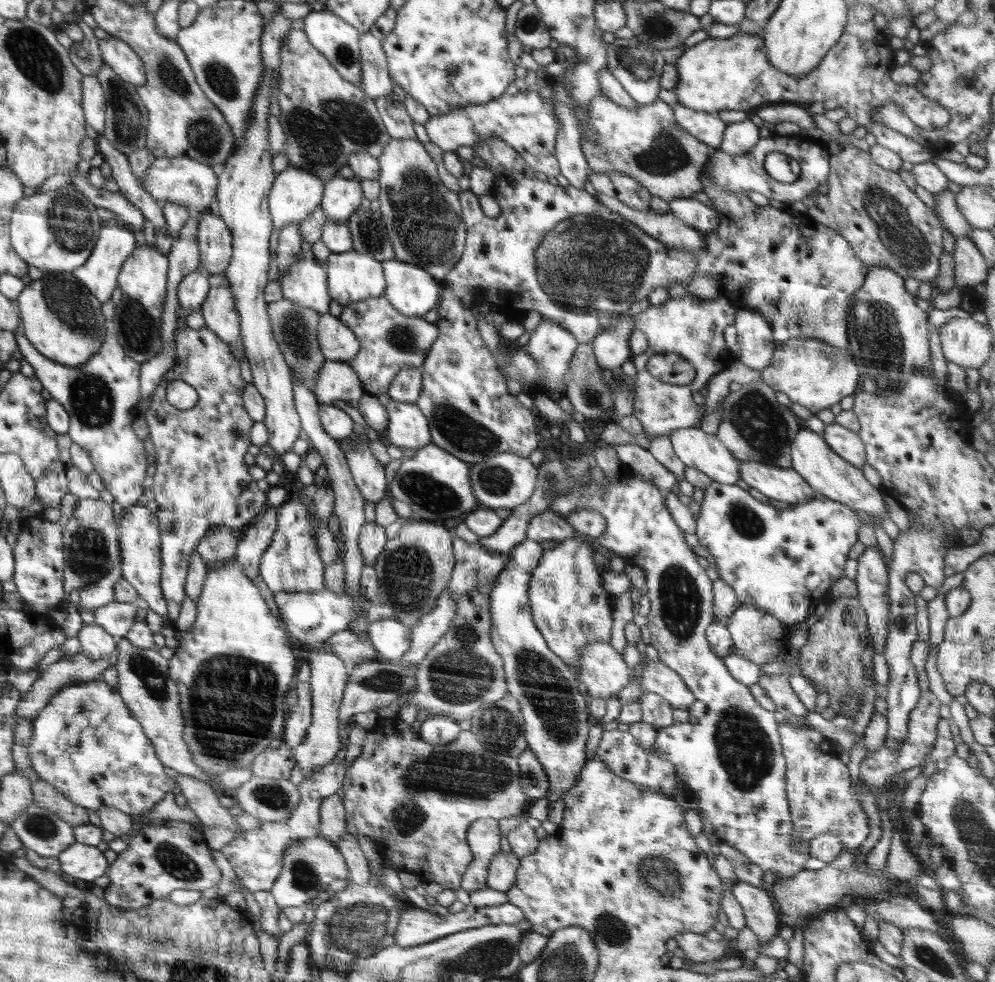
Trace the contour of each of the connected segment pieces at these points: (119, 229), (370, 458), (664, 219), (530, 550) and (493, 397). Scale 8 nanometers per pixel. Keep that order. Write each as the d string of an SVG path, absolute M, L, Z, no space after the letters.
M109 220L102 222L101 237L98 238L96 248L94 248L89 260L81 266L80 269L73 270L73 274L79 279L92 293L100 299L102 303L108 302L114 288L116 288L116 276L120 276L124 262L128 260L134 249L136 249L136 240L132 236L132 232L128 232L124 228L123 222L120 220Z
M370 440L353 449L344 445L345 459L365 502L377 505L382 497L388 494L388 486L384 476L384 465L372 454L369 444Z
M597 192L598 202L662 244L685 251L699 251L705 245L702 233L687 226L667 211L656 214L650 209L632 210L617 198Z
M524 539L506 558L506 568L491 589L490 638L503 660L508 694L519 704L525 724L525 745L542 763L549 789L549 811L570 788L576 786L582 767L587 763L585 743L589 735L589 712L578 690L574 672L554 654L534 625L528 600L530 573L538 566L544 550L540 542Z
M442 283L444 291L439 298L438 316L435 325L439 335L432 343L422 364L422 386L415 405L428 419L431 443L446 449L446 452L461 458L469 464L478 463L500 453L516 453L518 456L530 456L538 448L539 434L534 424L535 410L530 410L517 397L511 395L506 387L507 380L492 358L488 346L477 329L477 319L468 308L464 308L461 298L456 298L450 287Z

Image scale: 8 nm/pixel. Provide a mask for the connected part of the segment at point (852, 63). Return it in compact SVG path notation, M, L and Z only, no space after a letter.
M854 3L847 7L847 25L842 31L837 43L822 57L822 60L815 66L810 74L802 75L802 78L794 78L792 75L782 74L780 70L776 70L773 64L770 64L765 53L764 37L755 34L749 35L738 31L729 38L710 37L700 41L693 47L688 47L675 62L678 72L678 85L675 92L677 96L677 104L686 106L690 110L696 112L717 114L719 111L735 110L748 111L761 104L801 104L808 106L814 102L825 102L835 100L838 108L843 108L848 114L848 118L852 119L859 126L866 128L867 132L874 135L877 144L890 149L896 153L904 162L911 162L913 165L928 161L933 161L933 154L920 143L907 138L896 130L884 127L876 121L872 121L872 116L886 104L894 104L898 108L902 108L904 114L910 118L915 125L929 131L939 130L946 126L950 121L950 114L938 106L936 102L930 102L928 98L920 94L914 87L904 84L896 84L890 80L890 71L898 64L894 60L894 49L888 36L882 30L876 27L874 23L874 10L862 3Z

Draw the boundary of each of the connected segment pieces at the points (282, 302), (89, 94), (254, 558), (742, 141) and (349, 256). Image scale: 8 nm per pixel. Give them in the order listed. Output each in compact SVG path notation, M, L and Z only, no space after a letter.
M284 297L276 302L267 303L267 313L272 334L282 352L282 357L291 370L292 380L303 382L303 385L312 391L315 387L312 382L315 382L322 365L326 362L324 356L320 354L321 346L317 337L317 326L321 314L314 309L306 309L302 305L294 304Z
M94 75L82 79L82 112L86 118L86 137L97 141L105 129L106 102L102 86Z
M279 506L267 507L256 524L243 530L234 560L240 564L242 574L248 576L254 586L258 588L258 592L268 604L270 611L280 620L281 626L285 630L273 593L267 588L259 574L262 555L267 550L267 546L270 546L276 532L278 511Z
M750 119L729 124L724 132L720 151L730 155L744 155L761 140L759 128Z
M354 250L331 253L323 264L327 272L327 287L332 300L342 306L370 297L381 297L385 294L385 276L381 262L372 254L359 253Z

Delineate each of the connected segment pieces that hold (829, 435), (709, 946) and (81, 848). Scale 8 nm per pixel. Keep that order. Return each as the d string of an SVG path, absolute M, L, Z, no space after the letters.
M835 422L825 425L821 434L826 444L846 462L858 468L862 468L867 463L865 446L858 433Z
M683 932L675 936L680 950L687 955L689 960L710 960L722 959L727 949L727 942L710 941L705 935L695 932Z
M80 842L68 846L57 858L61 870L85 886L109 870L108 860L96 846Z

